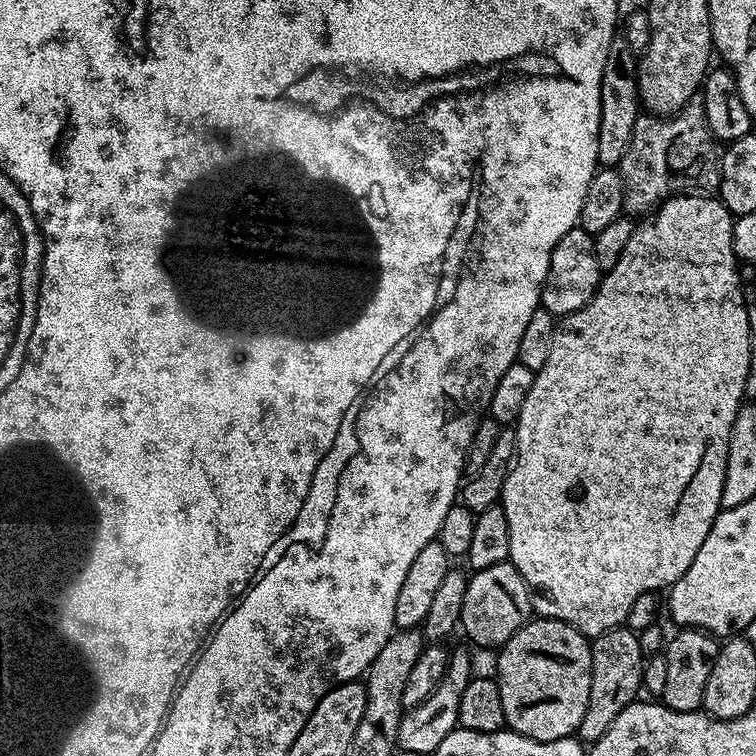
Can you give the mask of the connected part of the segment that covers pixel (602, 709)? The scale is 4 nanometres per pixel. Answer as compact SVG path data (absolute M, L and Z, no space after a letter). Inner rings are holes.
M627 626L612 628L591 641L592 646L592 681L590 682L590 702L586 706L586 714L582 714L582 722L578 729L581 741L595 742L610 730L614 718L622 714L628 704L637 699L642 692L644 682L644 666L646 657L639 648L639 638L635 631Z

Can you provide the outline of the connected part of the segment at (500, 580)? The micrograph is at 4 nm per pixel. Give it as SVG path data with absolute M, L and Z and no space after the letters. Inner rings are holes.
M511 562L473 571L466 586L459 627L464 628L473 645L499 649L533 615L531 595L527 582Z

